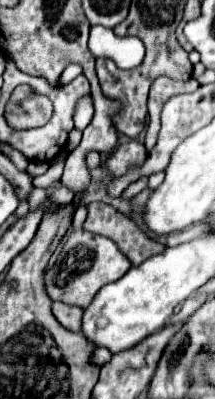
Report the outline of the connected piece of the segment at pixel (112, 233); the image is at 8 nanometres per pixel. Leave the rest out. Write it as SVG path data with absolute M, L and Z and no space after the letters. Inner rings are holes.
M90 202L84 230L112 238L132 266L142 264L152 254L160 254L160 242L148 238L126 214L116 212L110 204Z

